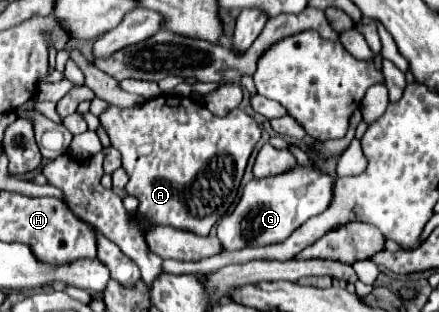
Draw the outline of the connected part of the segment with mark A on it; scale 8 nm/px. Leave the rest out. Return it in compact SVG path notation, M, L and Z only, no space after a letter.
M180 95L154 97L128 109L110 105L110 109L102 113L100 121L106 133L110 133L112 147L122 153L122 167L130 177L126 191L128 195L140 199L138 211L144 215L144 219L152 225L172 225L196 235L208 235L214 223L230 211L232 203L236 201L248 157L260 139L258 123L242 109L234 109L226 117L218 117L202 103Z

